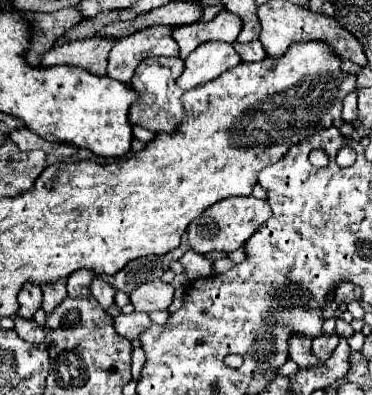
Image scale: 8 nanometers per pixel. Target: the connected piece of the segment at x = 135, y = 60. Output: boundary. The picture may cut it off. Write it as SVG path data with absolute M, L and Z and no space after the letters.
M151 26L115 40L115 48L109 52L109 76L129 84L141 60L149 56L179 56L179 46L171 32L173 28L167 26Z

